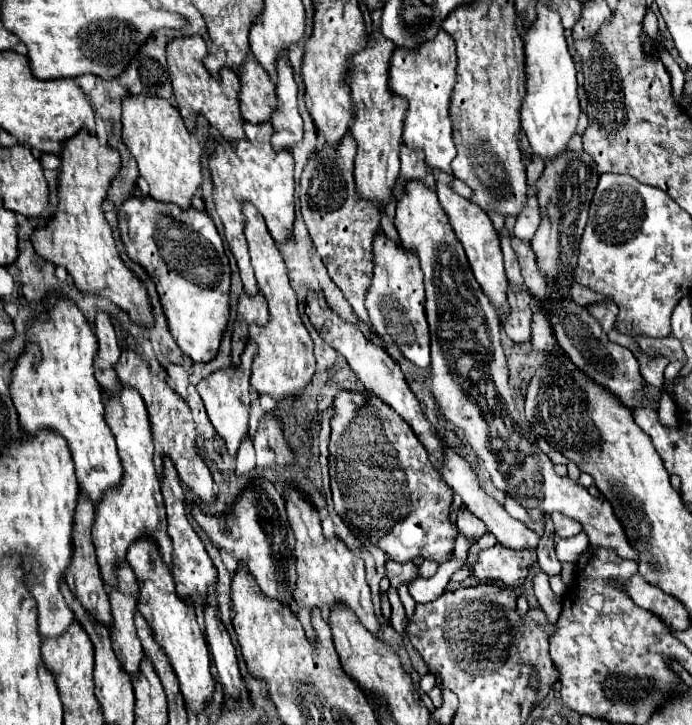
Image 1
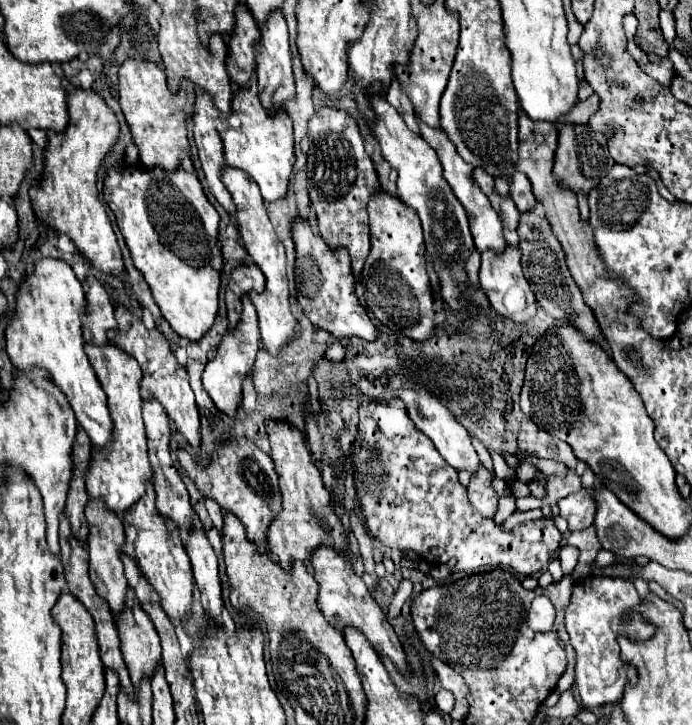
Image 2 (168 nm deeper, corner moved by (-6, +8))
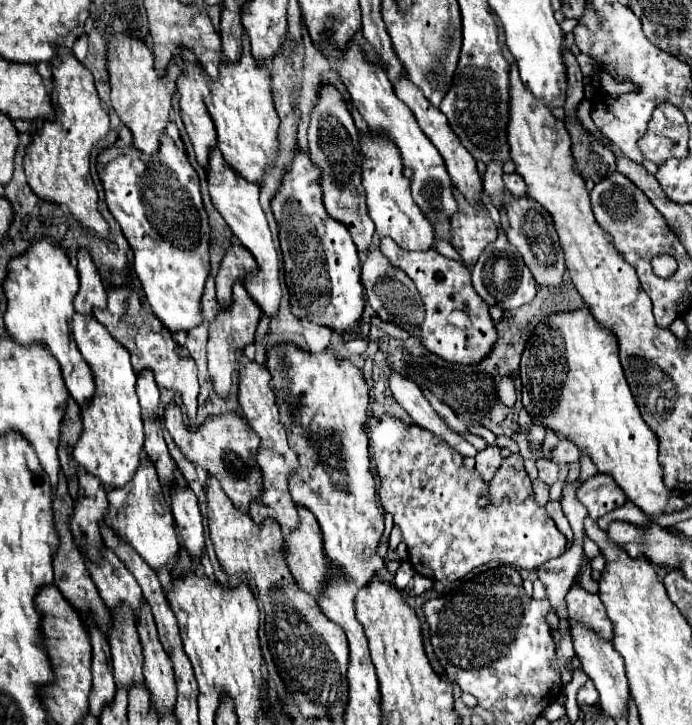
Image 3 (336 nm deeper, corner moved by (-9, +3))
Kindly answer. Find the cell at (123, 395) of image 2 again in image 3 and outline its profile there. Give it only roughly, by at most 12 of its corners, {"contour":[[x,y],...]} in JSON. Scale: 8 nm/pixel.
{"contour":[[96,318],[72,336],[96,384],[74,460],[132,480],[144,428],[130,354]]}

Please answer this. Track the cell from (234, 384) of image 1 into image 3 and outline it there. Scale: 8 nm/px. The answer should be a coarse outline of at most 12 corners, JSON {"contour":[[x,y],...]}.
{"contour":[[242,282],[210,324],[208,370],[230,392],[236,350],[254,342],[262,310]]}

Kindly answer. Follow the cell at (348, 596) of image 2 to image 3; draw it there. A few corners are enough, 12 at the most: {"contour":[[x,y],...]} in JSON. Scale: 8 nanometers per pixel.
{"contour":[[310,510],[286,534],[286,562],[316,596],[328,576],[322,532]]}

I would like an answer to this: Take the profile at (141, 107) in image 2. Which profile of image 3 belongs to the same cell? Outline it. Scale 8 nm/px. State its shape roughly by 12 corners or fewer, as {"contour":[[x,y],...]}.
{"contour":[[138,38],[106,44],[112,106],[144,154],[166,130],[178,62],[164,76]]}

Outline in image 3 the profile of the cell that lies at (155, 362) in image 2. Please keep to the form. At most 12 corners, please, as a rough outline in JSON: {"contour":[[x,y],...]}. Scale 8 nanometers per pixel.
{"contour":[[110,288],[110,334],[134,372],[180,394],[196,418],[198,368],[130,288]]}

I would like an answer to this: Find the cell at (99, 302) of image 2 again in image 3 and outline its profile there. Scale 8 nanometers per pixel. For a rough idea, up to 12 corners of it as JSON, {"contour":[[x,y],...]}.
{"contour":[[88,250],[76,254],[80,290],[74,310],[92,314],[106,306],[106,288]]}

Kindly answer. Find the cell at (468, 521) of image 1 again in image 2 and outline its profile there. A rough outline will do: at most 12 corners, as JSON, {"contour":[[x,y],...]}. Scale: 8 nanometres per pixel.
{"contour":[[481,467],[467,487],[473,509],[487,519],[499,499],[491,473]]}

